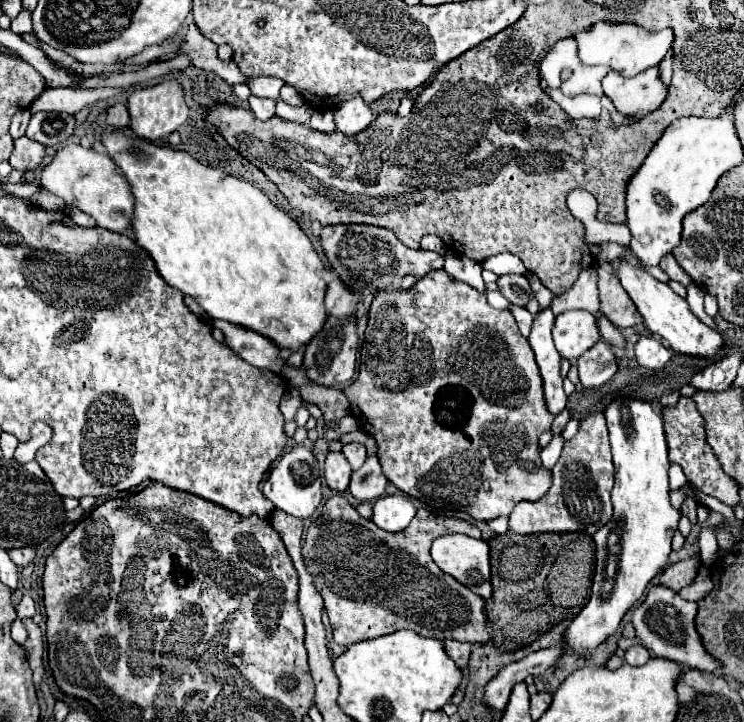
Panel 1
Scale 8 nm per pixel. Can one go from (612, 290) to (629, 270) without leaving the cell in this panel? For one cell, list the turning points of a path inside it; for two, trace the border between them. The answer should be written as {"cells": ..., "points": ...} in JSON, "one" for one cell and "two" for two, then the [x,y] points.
{"cells":"two","points":[[616,271],[622,287],[624,287],[630,299],[638,308],[643,323]]}

